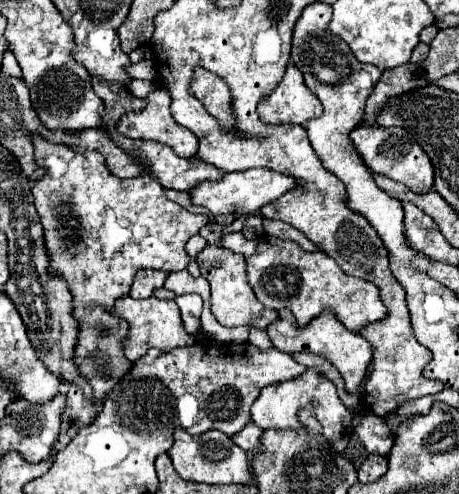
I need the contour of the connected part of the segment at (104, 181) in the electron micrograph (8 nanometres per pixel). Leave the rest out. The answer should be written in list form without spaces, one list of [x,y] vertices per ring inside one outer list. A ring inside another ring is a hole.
[[[35,136],[33,144],[36,162],[47,172],[33,186],[35,208],[45,230],[51,272],[63,276],[73,294],[73,316],[81,326],[75,364],[95,392],[95,402],[89,402],[79,386],[65,382],[69,392],[59,444],[55,446],[57,452],[69,444],[79,428],[93,422],[105,400],[103,396],[131,370],[131,364],[123,356],[127,324],[109,312],[113,302],[129,294],[137,270],[185,270],[191,262],[185,244],[209,222],[209,216],[187,212],[171,202],[163,186],[149,174],[127,180],[113,176],[99,152],[81,154],[73,148],[51,144],[41,136]]]

